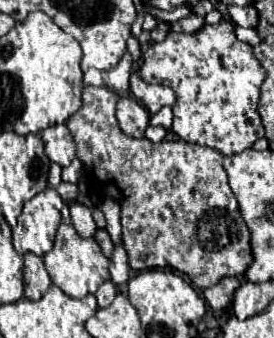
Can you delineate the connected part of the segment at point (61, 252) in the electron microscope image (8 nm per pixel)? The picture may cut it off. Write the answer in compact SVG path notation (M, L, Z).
M60 225L56 233L56 241L52 251L44 255L46 271L56 287L60 287L68 297L86 297L88 293L96 293L96 289L110 279L108 273L108 257L102 253L94 237L80 237L72 225Z

